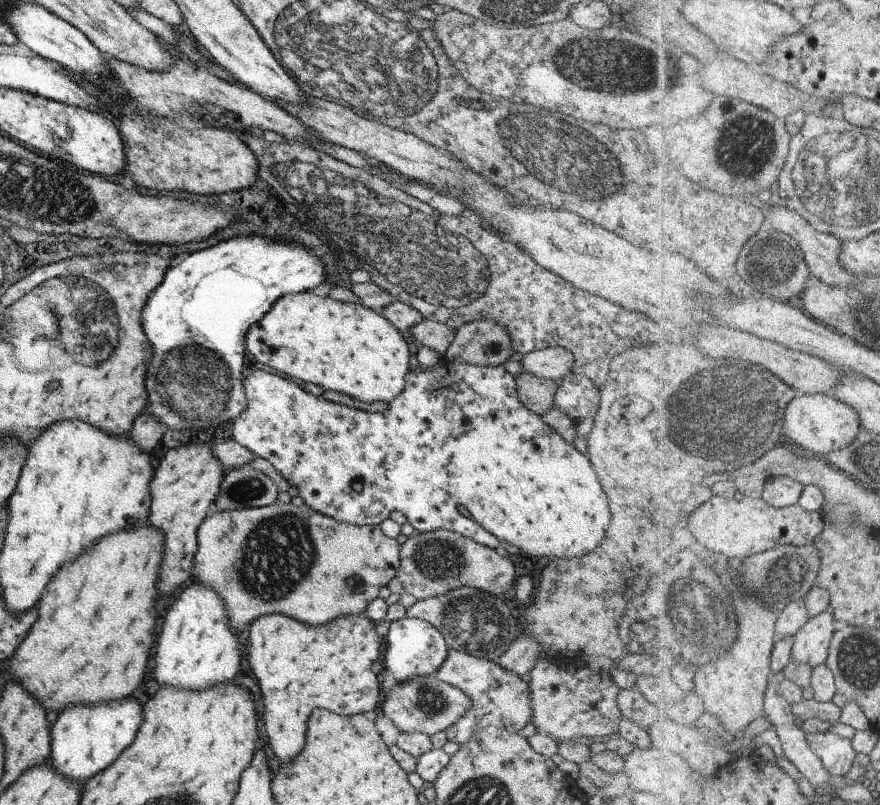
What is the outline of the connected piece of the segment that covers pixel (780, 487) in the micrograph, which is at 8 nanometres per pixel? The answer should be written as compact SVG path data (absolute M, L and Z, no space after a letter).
M787 476L775 477L766 481L762 498L774 507L791 506L800 502L804 485Z

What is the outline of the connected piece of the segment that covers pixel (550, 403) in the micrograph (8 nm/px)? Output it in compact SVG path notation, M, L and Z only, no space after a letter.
M523 371L515 376L518 399L532 413L543 415L554 406L557 383Z

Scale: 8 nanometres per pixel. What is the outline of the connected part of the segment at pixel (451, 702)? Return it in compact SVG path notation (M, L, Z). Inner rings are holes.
M434 674L416 676L395 683L389 698L381 701L383 716L393 722L395 728L404 733L423 733L427 736L445 730L470 709L470 698L455 685L440 681Z

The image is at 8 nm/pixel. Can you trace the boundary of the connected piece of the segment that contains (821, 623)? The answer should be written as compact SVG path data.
M832 609L811 617L796 634L792 658L803 664L810 664L813 669L826 663L832 638L839 625L840 621Z

